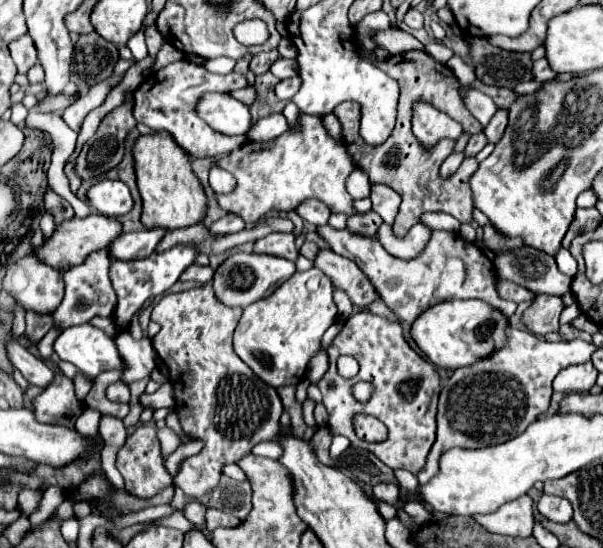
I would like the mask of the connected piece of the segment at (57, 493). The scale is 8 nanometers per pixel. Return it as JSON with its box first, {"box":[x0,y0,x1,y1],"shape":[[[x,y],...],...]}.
{"box":[30,485,66,525],"shape":[[[59,485],[49,486],[44,492],[38,508],[31,514],[30,523],[36,525],[45,521],[66,499],[64,488]]]}

